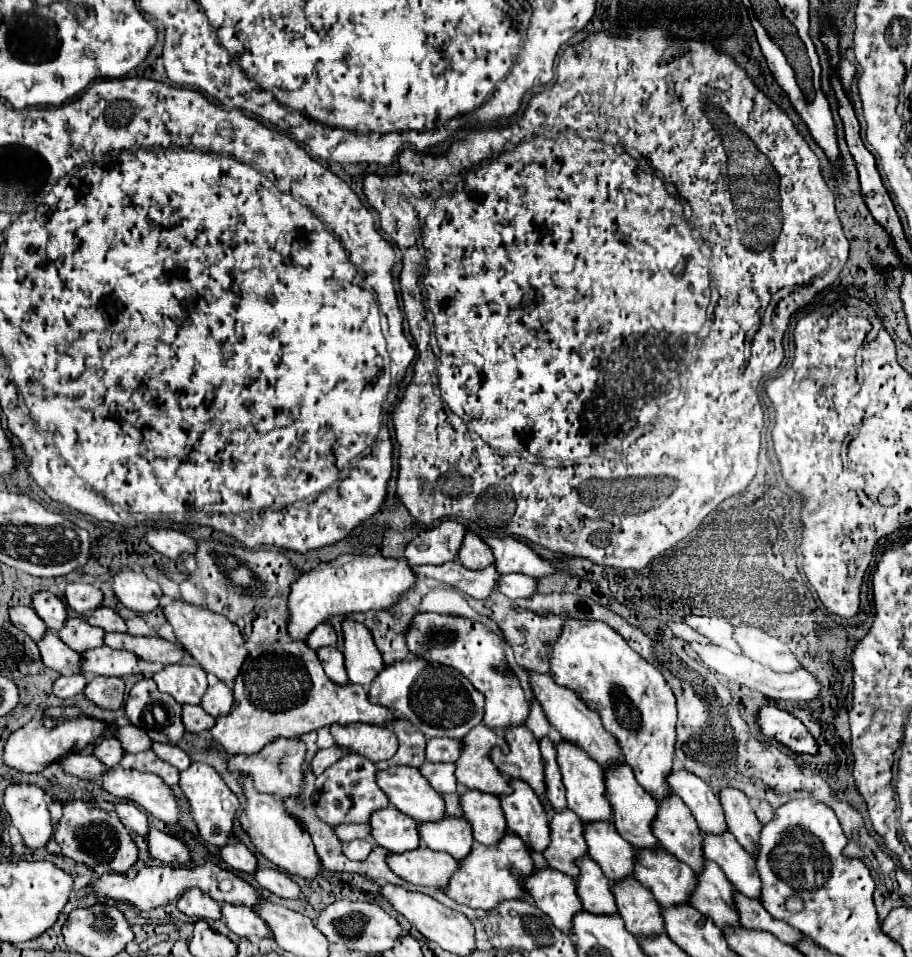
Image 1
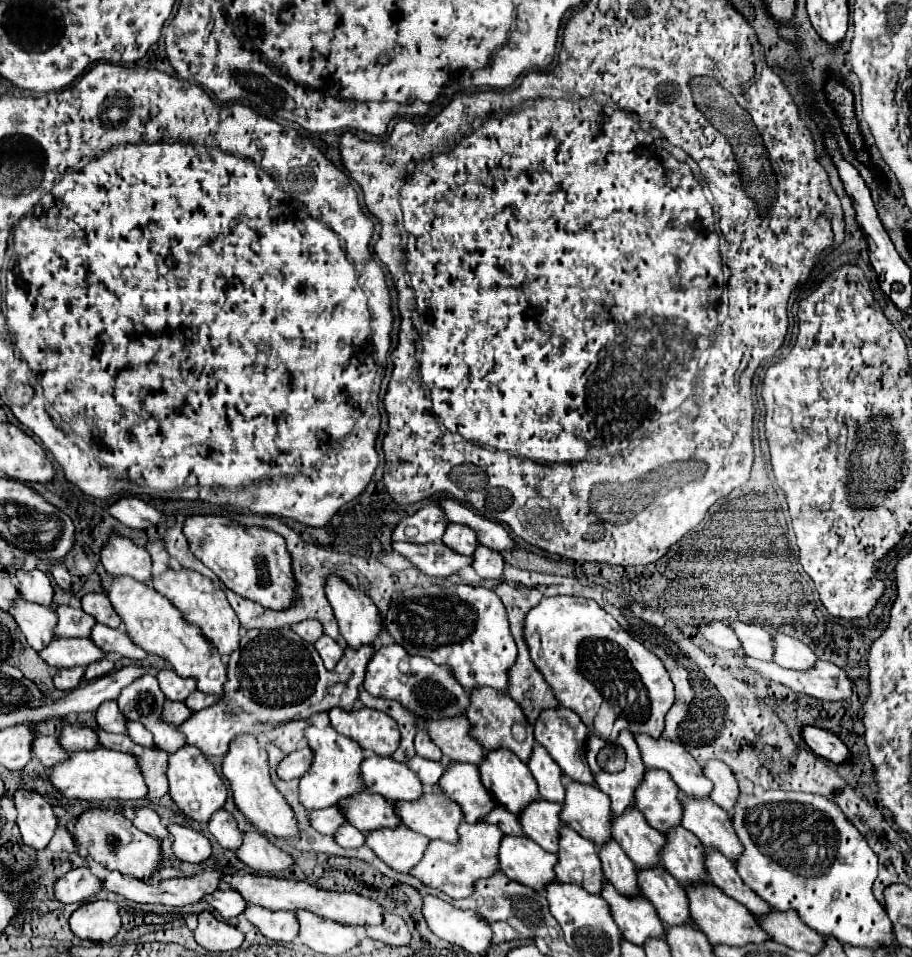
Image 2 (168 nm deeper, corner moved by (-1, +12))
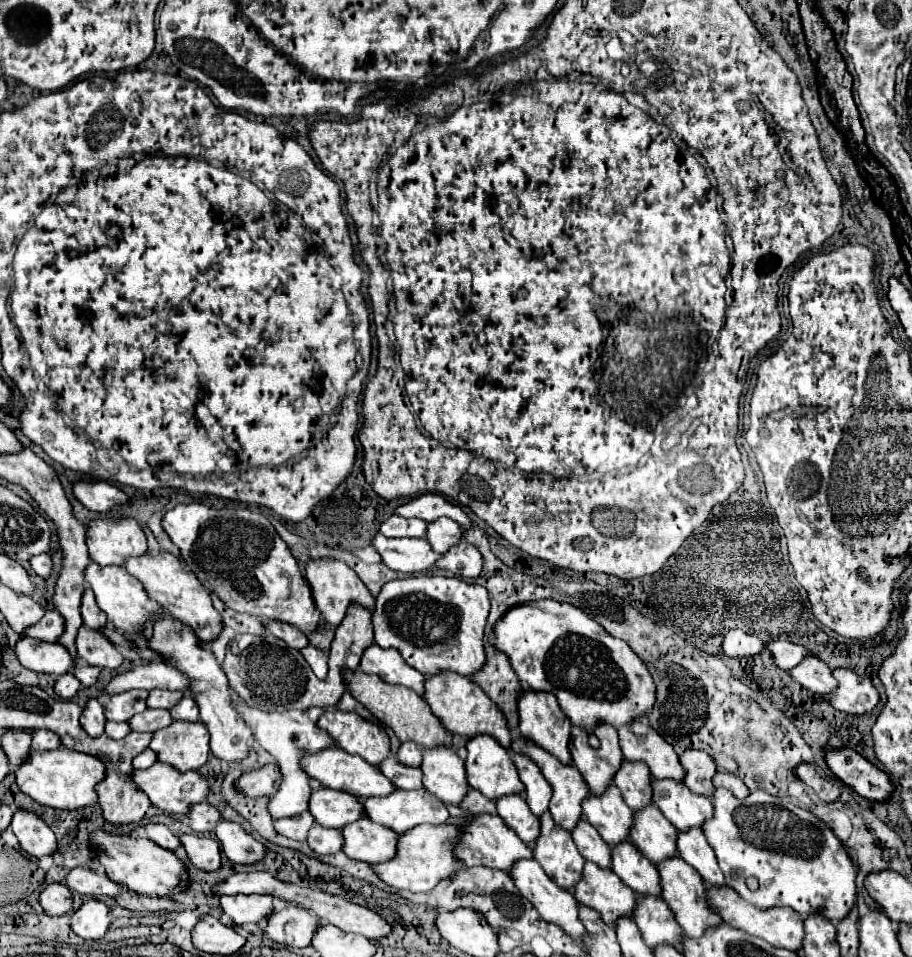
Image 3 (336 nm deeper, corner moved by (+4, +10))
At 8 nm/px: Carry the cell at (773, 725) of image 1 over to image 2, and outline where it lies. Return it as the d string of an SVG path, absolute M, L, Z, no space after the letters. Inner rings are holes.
M805 725L801 729L801 737L813 749L813 753L817 753L817 755L821 755L821 757L825 757L825 759L829 759L833 763L843 763L849 757L847 747L831 731Z

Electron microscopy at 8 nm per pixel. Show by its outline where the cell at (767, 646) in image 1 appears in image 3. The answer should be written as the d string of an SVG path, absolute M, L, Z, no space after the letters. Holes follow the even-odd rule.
M808 657L802 665L794 667L790 675L794 681L798 681L820 697L834 693L834 689L838 687L838 681L832 677L832 669L818 657Z

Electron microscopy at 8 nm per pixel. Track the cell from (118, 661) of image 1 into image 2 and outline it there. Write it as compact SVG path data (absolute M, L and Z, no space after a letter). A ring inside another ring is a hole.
M55 639L39 653L49 665L61 667L87 667L99 659L105 659L107 653L95 647L93 639Z

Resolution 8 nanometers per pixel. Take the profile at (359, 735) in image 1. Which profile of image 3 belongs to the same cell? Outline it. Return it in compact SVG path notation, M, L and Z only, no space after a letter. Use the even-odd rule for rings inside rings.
M326 709L316 725L324 729L340 749L350 755L360 755L370 765L378 765L390 755L390 739L384 727L362 719L358 713Z

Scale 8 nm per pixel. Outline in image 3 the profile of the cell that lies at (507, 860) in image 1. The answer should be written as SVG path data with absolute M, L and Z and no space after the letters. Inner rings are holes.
M416 825L414 829L408 829L406 833L398 835L398 847L396 855L390 861L374 863L370 865L372 871L390 887L394 889L408 889L408 891L428 891L432 889L440 879L450 877L458 861L452 855L452 841L458 839L458 829L454 825Z

